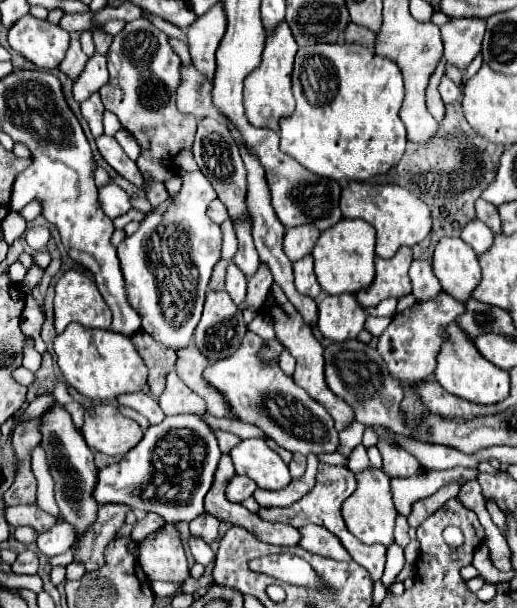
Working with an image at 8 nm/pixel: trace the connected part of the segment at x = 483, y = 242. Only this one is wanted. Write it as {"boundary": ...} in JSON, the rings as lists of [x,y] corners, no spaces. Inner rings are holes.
{"boundary":[[[472,218],[462,228],[462,238],[464,238],[464,242],[468,242],[474,248],[476,254],[482,254],[492,246],[494,234],[486,224],[480,224],[480,220]]]}

